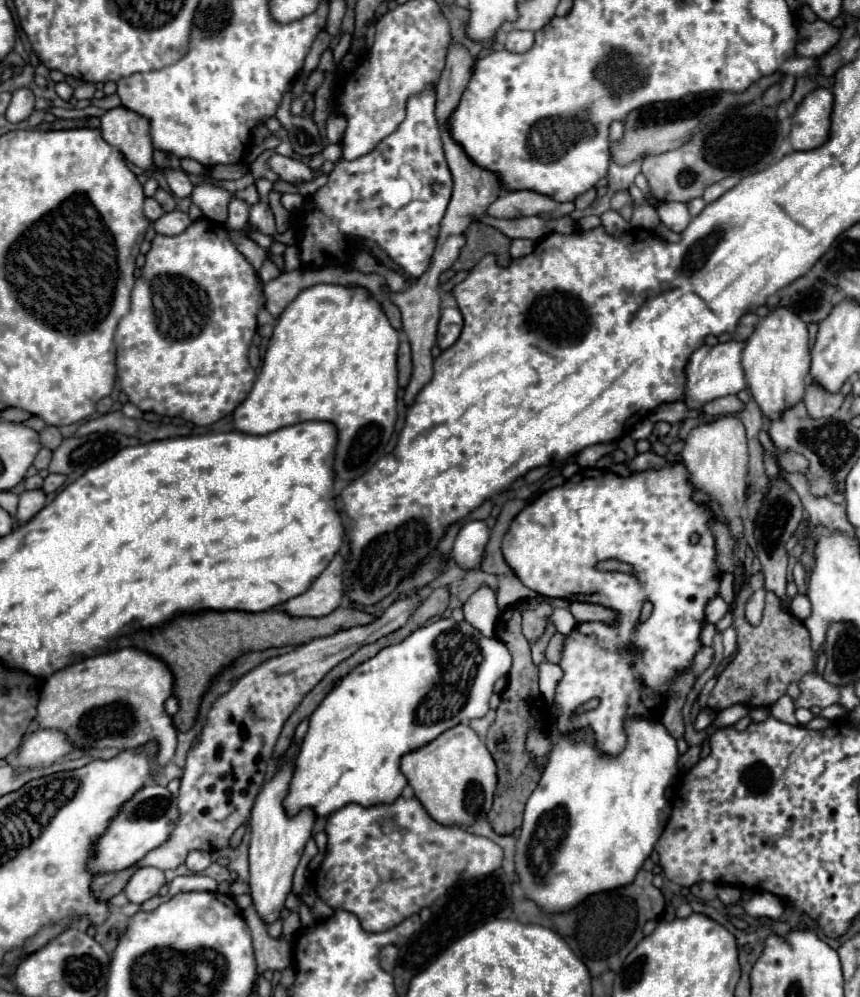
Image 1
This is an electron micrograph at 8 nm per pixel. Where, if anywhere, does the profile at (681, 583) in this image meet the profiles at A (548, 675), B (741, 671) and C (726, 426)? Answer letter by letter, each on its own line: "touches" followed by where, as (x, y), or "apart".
A: touches (557, 684)
B: apart
C: touches (688, 473)

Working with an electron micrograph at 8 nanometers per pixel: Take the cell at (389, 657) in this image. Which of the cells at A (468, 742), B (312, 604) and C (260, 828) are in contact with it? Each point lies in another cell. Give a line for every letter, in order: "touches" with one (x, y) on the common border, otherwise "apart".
A: touches (423, 746)
B: apart
C: touches (286, 794)

